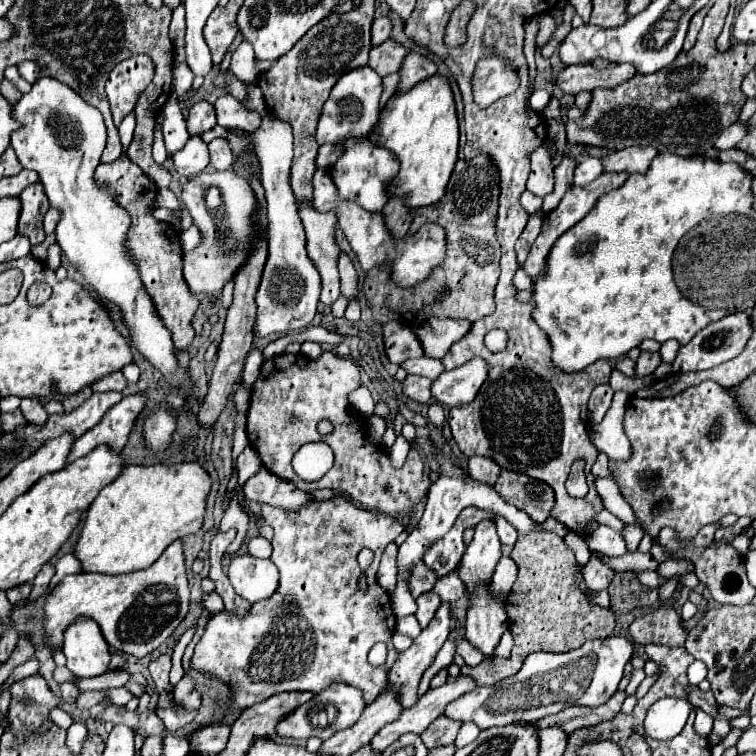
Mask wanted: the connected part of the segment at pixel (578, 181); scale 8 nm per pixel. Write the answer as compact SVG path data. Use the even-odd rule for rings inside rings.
M588 158L584 162L580 162L576 166L576 172L574 172L574 186L586 186L590 184L592 180L596 180L598 176L602 174L602 164L598 158Z

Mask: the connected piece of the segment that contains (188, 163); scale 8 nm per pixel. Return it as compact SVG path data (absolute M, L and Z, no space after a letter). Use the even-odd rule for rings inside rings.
M192 136L186 142L186 146L172 156L172 160L174 160L174 168L178 170L178 174L192 178L208 166L208 162L210 162L208 146L206 146L206 142L202 142L200 136Z

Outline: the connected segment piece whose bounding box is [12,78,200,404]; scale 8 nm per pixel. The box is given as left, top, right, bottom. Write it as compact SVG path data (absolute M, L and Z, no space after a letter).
M38 78L32 84L32 90L22 94L22 98L12 106L12 116L20 124L20 128L16 132L12 132L12 148L16 150L16 156L24 168L36 170L40 174L40 182L44 184L44 192L48 196L50 206L60 212L60 220L56 224L56 244L60 246L64 258L76 268L76 272L82 276L82 282L92 290L92 294L98 300L106 300L120 310L122 324L126 326L136 350L188 402L200 404L200 400L196 400L196 384L194 384L188 368L180 366L180 362L176 358L172 334L164 326L152 298L146 294L146 288L140 280L138 266L136 266L130 250L126 248L126 236L128 236L130 222L132 222L130 214L116 200L114 186L112 184L98 184L94 178L94 170L100 164L100 156L102 156L102 150L106 146L106 126L104 126L102 114L94 106L90 106L86 100L82 100L70 86L62 84L60 80Z

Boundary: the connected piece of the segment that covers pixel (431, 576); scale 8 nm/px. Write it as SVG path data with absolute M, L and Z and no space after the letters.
M418 562L418 566L414 566L412 570L412 576L410 576L410 590L412 590L412 596L418 598L420 594L424 592L430 592L436 582L438 582L438 574L434 570L430 570L424 562Z

